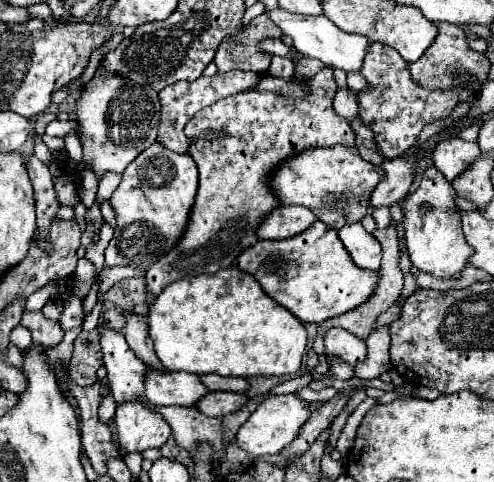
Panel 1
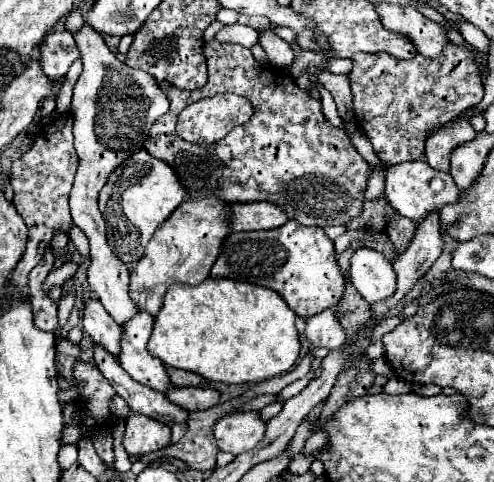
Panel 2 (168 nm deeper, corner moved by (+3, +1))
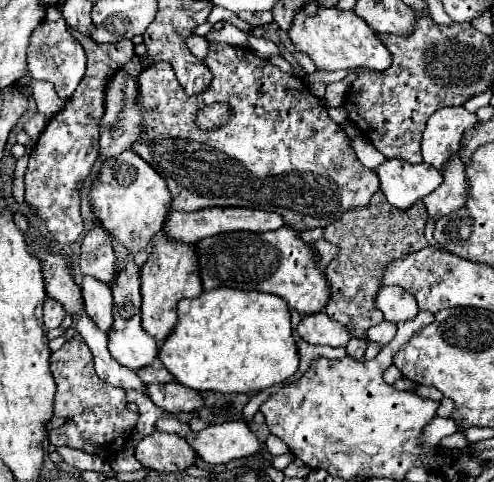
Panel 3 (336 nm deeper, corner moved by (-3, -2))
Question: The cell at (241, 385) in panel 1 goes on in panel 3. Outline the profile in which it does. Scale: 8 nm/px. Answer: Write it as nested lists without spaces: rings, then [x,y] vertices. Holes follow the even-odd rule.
[[[156,359],[156,365],[152,365],[150,369],[142,369],[142,371],[138,371],[138,375],[144,379],[144,383],[172,383],[172,381],[176,381],[174,377],[172,377],[172,373],[168,373],[168,369]]]

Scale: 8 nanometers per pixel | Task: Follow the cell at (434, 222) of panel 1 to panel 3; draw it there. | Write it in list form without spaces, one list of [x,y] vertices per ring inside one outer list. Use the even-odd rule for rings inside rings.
[[[388,159],[376,173],[388,203],[398,209],[410,209],[442,183],[442,175],[440,171],[434,171],[434,167],[426,163],[412,165],[402,159]]]

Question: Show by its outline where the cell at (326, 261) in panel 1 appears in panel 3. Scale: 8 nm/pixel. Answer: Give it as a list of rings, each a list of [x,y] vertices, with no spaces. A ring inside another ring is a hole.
[[[286,225],[266,233],[234,231],[202,239],[198,241],[198,255],[200,275],[206,291],[216,287],[234,287],[274,293],[300,315],[314,315],[324,311],[332,295],[324,269],[318,265],[318,253],[310,247],[310,243],[300,239],[298,231]]]

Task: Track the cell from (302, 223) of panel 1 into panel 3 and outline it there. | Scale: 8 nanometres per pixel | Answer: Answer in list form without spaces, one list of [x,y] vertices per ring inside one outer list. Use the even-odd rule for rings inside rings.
[[[208,207],[202,211],[192,211],[192,213],[180,213],[180,211],[170,211],[168,219],[166,219],[166,229],[164,233],[170,235],[176,241],[184,241],[184,243],[196,243],[200,239],[218,235],[218,233],[226,233],[226,231],[272,231],[272,229],[280,229],[284,225],[282,215],[278,213],[270,213],[270,211],[262,211],[262,209],[246,209],[246,207]]]

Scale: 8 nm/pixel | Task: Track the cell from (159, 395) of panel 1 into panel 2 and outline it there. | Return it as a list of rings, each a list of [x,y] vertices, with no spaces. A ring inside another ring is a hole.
[[[138,312],[136,316],[132,316],[132,320],[128,320],[128,324],[122,324],[122,338],[120,338],[120,356],[118,356],[118,364],[140,384],[146,384],[158,392],[166,392],[168,388],[172,388],[170,380],[168,380],[168,374],[166,374],[166,368],[160,360],[156,360],[146,344],[150,340],[150,334],[152,334],[152,326],[154,326],[154,318],[146,312]]]

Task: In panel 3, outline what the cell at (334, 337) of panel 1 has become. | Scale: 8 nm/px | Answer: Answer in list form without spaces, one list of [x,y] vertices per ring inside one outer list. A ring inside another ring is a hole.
[[[324,311],[304,317],[298,325],[298,333],[304,341],[312,345],[346,347],[346,343],[350,341],[346,327],[342,327],[340,323],[334,323]]]

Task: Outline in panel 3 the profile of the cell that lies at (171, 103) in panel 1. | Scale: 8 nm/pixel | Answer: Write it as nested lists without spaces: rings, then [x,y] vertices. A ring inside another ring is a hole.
[[[210,43],[210,51],[208,55],[204,57],[204,63],[208,67],[212,67],[212,85],[202,93],[202,95],[194,95],[194,97],[188,97],[172,67],[168,63],[156,63],[154,67],[148,67],[148,69],[142,69],[142,73],[138,75],[138,83],[140,83],[140,99],[142,99],[142,109],[146,111],[146,131],[142,135],[142,139],[132,147],[134,153],[138,153],[142,159],[146,159],[168,183],[168,189],[172,191],[172,209],[174,211],[200,211],[202,207],[250,207],[250,209],[264,209],[264,211],[274,211],[278,215],[284,217],[286,225],[290,223],[292,229],[296,231],[306,231],[306,229],[314,229],[314,227],[328,227],[330,223],[338,221],[346,211],[354,209],[354,207],[366,207],[372,199],[372,195],[380,189],[380,181],[378,181],[378,175],[370,169],[366,169],[354,149],[350,147],[348,143],[348,137],[346,133],[342,131],[342,127],[330,119],[328,115],[328,107],[322,99],[318,99],[316,95],[310,93],[308,85],[304,83],[304,79],[300,77],[294,77],[290,73],[284,73],[280,71],[276,65],[272,65],[270,61],[266,59],[260,59],[254,55],[252,49],[248,47],[232,47],[228,43]],[[214,101],[226,101],[232,109],[234,109],[234,119],[230,123],[226,123],[226,127],[220,127],[218,131],[212,131],[212,133],[200,133],[200,129],[196,129],[194,125],[194,115],[200,107],[204,105],[210,105]]]

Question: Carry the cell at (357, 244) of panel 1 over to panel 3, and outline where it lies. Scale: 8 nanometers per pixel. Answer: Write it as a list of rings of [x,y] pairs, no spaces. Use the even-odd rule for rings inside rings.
[[[382,285],[374,297],[376,307],[384,313],[386,321],[408,321],[418,313],[416,299],[398,285]]]

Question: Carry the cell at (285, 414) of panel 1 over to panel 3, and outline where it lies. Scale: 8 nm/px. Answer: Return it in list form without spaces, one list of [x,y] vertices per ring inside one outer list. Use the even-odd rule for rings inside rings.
[[[244,421],[210,425],[198,433],[192,433],[186,441],[210,465],[256,455],[264,447],[264,443],[250,431]]]

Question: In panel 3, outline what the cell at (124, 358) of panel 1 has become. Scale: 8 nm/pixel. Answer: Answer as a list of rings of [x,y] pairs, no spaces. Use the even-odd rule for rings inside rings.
[[[84,277],[82,279],[82,301],[88,317],[96,323],[98,329],[104,333],[112,329],[114,317],[112,317],[112,291],[110,287],[104,287],[104,283],[98,283],[98,279]]]

